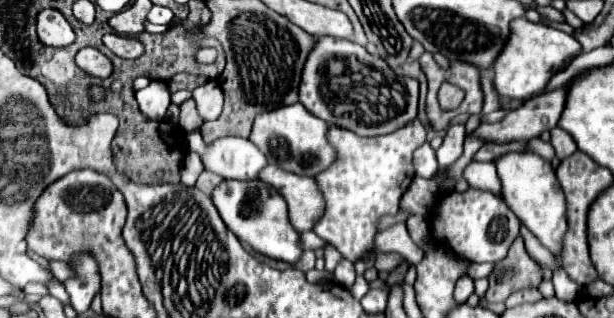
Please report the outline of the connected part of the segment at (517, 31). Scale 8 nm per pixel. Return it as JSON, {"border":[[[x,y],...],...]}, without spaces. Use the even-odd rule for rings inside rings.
{"border":[[[527,18],[513,20],[509,42],[495,62],[495,90],[501,98],[529,100],[547,88],[551,78],[563,70],[569,58],[579,54],[583,54],[583,50],[573,36],[545,24],[533,24]]]}

